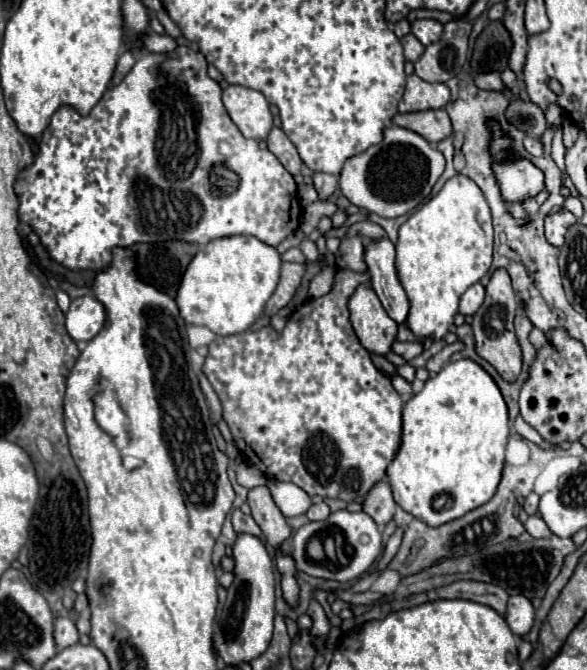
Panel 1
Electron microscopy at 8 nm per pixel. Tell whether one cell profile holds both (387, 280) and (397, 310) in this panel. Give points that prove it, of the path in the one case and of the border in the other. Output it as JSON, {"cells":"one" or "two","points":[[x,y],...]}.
{"cells":"one","points":[[398,294]]}

